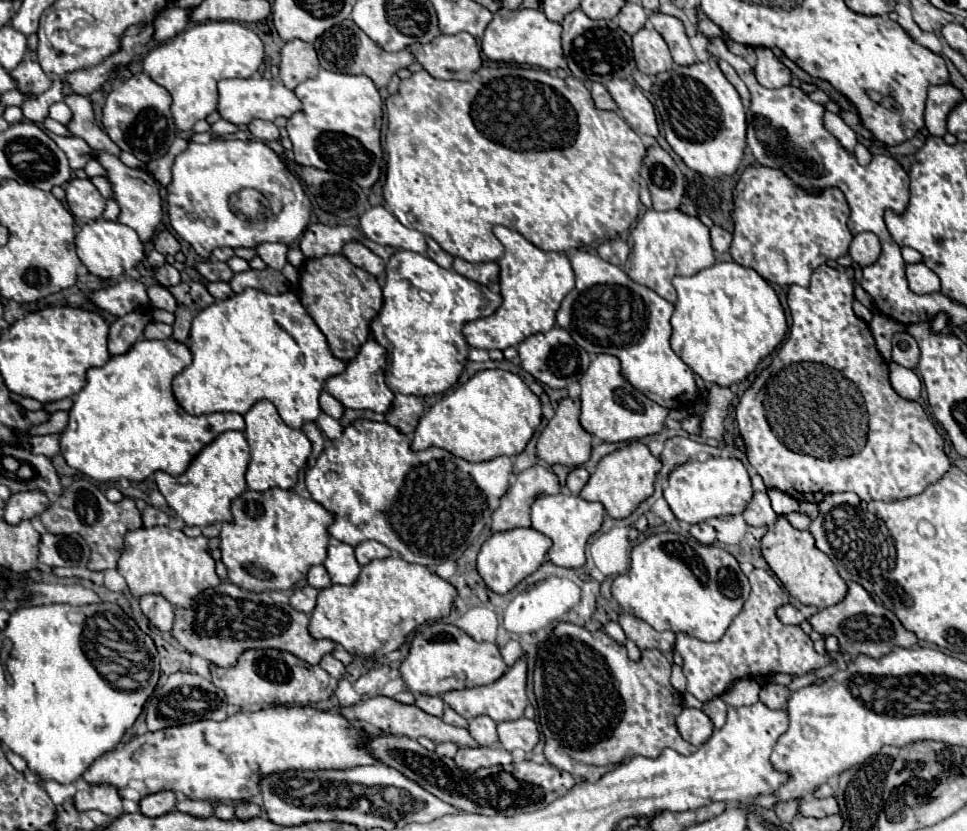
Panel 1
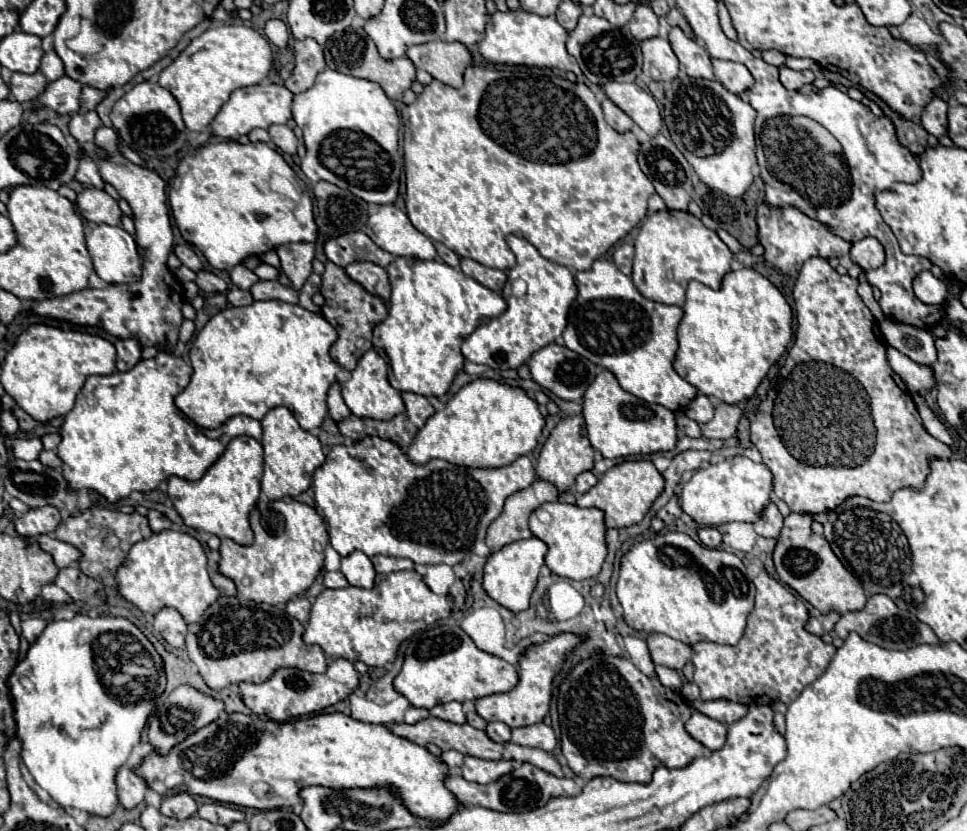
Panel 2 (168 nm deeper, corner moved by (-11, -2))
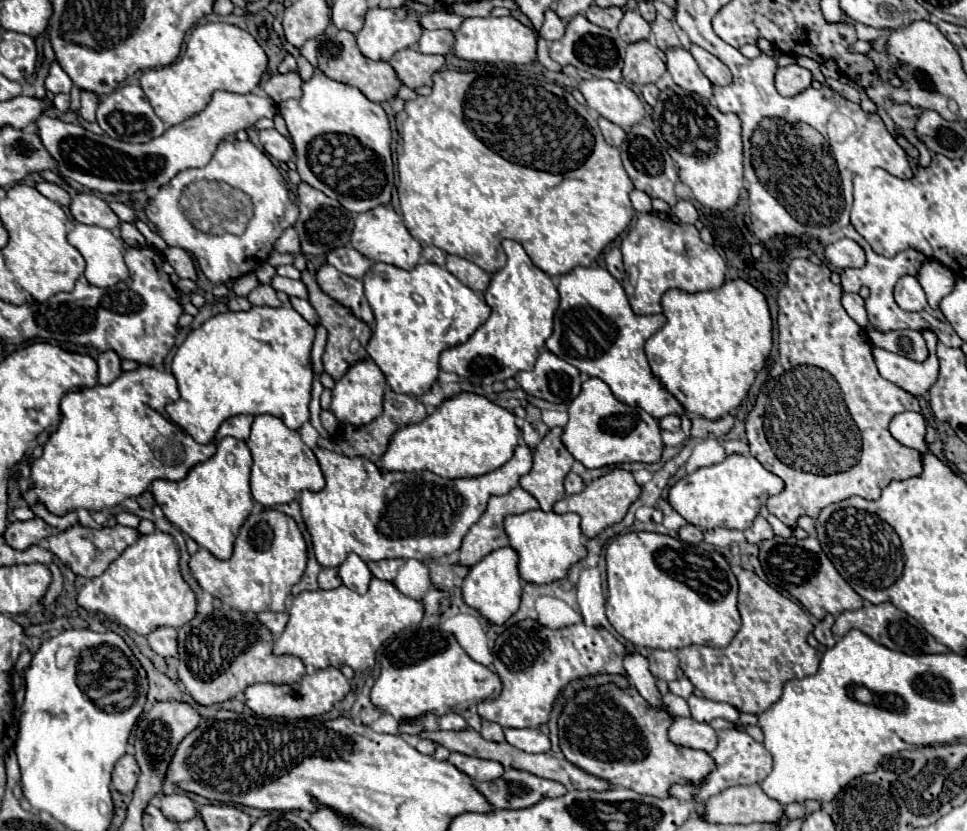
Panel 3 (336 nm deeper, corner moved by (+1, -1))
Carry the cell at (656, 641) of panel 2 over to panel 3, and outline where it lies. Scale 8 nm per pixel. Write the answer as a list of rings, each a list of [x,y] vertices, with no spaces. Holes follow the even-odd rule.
[[[652,648],[648,652],[648,664],[650,672],[660,678],[660,680],[674,680],[678,674],[678,656],[672,650],[662,650],[662,648]]]

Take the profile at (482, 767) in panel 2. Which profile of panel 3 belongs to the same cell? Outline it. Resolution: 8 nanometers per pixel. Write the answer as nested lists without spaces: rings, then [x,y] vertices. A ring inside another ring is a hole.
[[[452,752],[448,762],[454,764],[466,776],[470,776],[474,782],[490,782],[490,780],[500,778],[502,774],[502,764],[494,760],[482,760],[482,758],[472,758],[466,754]]]

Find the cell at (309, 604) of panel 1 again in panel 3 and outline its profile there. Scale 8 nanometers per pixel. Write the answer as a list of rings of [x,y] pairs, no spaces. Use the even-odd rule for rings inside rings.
[[[260,612],[258,614],[258,618],[260,618],[260,622],[264,622],[270,630],[272,630],[272,634],[276,634],[276,636],[280,636],[282,632],[284,632],[284,628],[286,628],[286,624],[288,624],[288,612]]]

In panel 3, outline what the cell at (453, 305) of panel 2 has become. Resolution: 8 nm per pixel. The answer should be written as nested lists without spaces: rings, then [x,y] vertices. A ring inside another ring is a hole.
[[[378,262],[364,276],[364,290],[376,318],[366,352],[384,372],[390,390],[414,396],[430,392],[436,382],[440,352],[466,342],[492,312],[480,294],[432,262],[420,262],[412,270]]]

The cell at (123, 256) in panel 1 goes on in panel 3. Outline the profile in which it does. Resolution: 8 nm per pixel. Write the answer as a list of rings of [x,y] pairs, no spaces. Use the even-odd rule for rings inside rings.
[[[76,224],[68,232],[68,242],[84,256],[84,276],[90,284],[108,288],[128,278],[128,268],[122,254],[124,240],[118,238],[114,232],[100,226]]]

